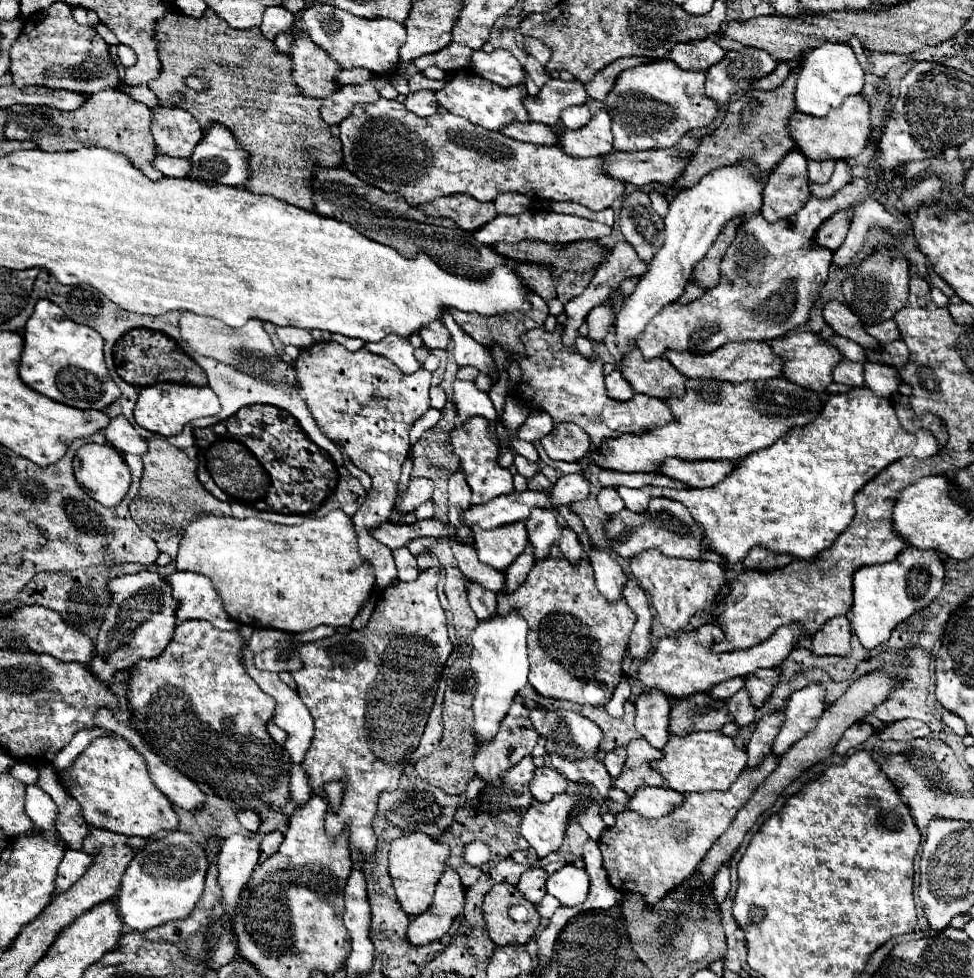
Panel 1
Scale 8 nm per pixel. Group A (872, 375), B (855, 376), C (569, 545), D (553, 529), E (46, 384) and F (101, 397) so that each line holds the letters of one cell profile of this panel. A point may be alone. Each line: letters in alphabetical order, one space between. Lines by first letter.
A
B
C
D
E F

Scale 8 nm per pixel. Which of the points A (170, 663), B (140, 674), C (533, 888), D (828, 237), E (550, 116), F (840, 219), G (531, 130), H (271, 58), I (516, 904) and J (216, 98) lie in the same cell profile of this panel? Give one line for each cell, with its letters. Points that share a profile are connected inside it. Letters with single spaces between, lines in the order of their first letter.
A B
C
D F
E
G
H J
I

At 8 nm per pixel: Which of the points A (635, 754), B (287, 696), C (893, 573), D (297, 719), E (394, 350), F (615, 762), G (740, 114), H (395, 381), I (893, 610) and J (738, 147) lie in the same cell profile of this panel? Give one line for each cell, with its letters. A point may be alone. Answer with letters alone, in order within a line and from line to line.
A
B D
C I
E
F
G J
H

